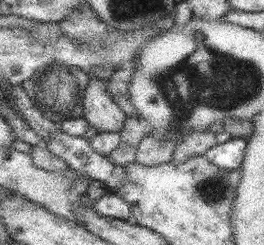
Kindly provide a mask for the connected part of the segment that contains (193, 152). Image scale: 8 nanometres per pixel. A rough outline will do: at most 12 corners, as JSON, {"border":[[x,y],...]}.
{"border":[[196,128],[176,144],[171,159],[202,156],[224,143],[224,131],[209,134]]}

